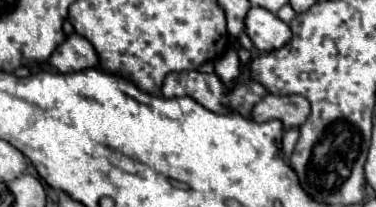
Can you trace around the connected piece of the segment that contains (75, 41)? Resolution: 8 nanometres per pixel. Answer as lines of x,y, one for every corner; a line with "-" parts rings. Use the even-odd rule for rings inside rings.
72,33
66,37
64,43
60,43
54,49
50,57
50,65
54,65
62,73
74,73
74,71
96,67
98,55
88,39

